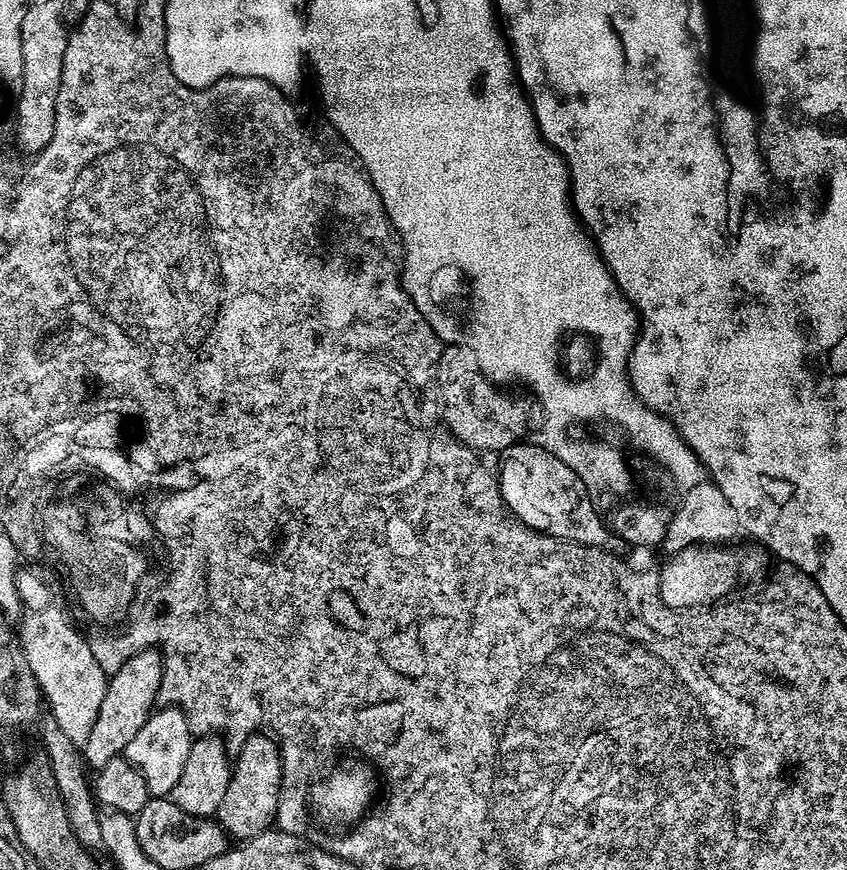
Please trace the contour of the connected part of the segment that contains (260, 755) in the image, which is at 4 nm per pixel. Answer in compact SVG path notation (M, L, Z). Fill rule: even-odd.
M268 734L248 736L239 752L235 753L230 786L226 786L226 795L215 814L215 819L229 837L237 836L235 839L243 842L273 827L281 782L282 758L279 743Z

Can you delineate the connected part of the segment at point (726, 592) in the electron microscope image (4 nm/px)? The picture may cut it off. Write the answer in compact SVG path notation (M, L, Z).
M696 545L673 553L668 562L659 569L659 594L663 602L672 609L680 611L698 610L711 607L712 604L727 599L740 582L743 575L752 578L763 572L767 553L758 550L746 550L743 554L719 545Z

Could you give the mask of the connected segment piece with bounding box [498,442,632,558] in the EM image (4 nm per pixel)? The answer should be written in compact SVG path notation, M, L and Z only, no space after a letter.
M528 443L515 444L500 456L504 460L502 468L498 470L500 493L513 516L524 525L559 540L574 541L604 549L621 558L627 557L628 552L631 553L631 545L612 532L605 519L603 522L594 506L595 499L581 476L558 458L553 449Z

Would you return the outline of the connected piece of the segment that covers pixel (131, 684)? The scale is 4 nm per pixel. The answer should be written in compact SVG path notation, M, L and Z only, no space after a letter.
M147 648L134 654L118 671L108 676L106 694L102 698L102 706L98 706L98 718L94 718L90 738L86 738L82 746L84 763L89 769L104 768L106 762L121 755L126 746L130 746L134 734L138 734L138 730L146 726L148 717L157 707L163 682L164 658L156 648Z

